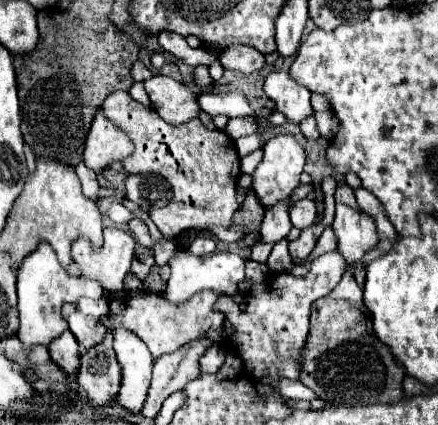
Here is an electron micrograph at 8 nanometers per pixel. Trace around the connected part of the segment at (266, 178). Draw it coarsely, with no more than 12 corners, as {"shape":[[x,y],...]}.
{"shape":[[295,134],[263,146],[253,190],[269,208],[299,186],[305,150]]}

